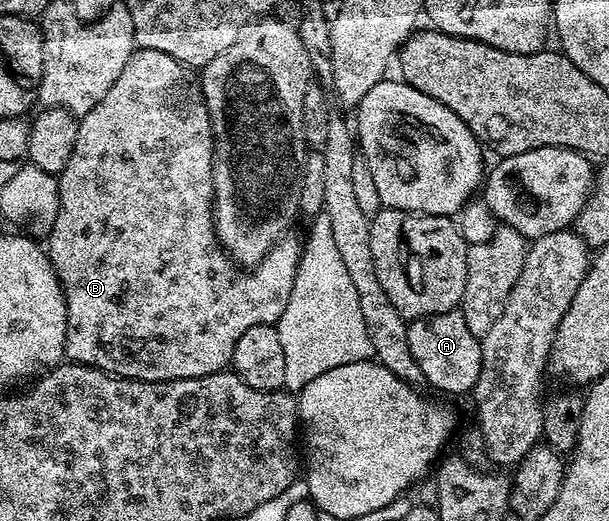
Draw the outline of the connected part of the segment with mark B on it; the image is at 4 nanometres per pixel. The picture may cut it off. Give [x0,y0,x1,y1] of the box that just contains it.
[46,47,301,383]

